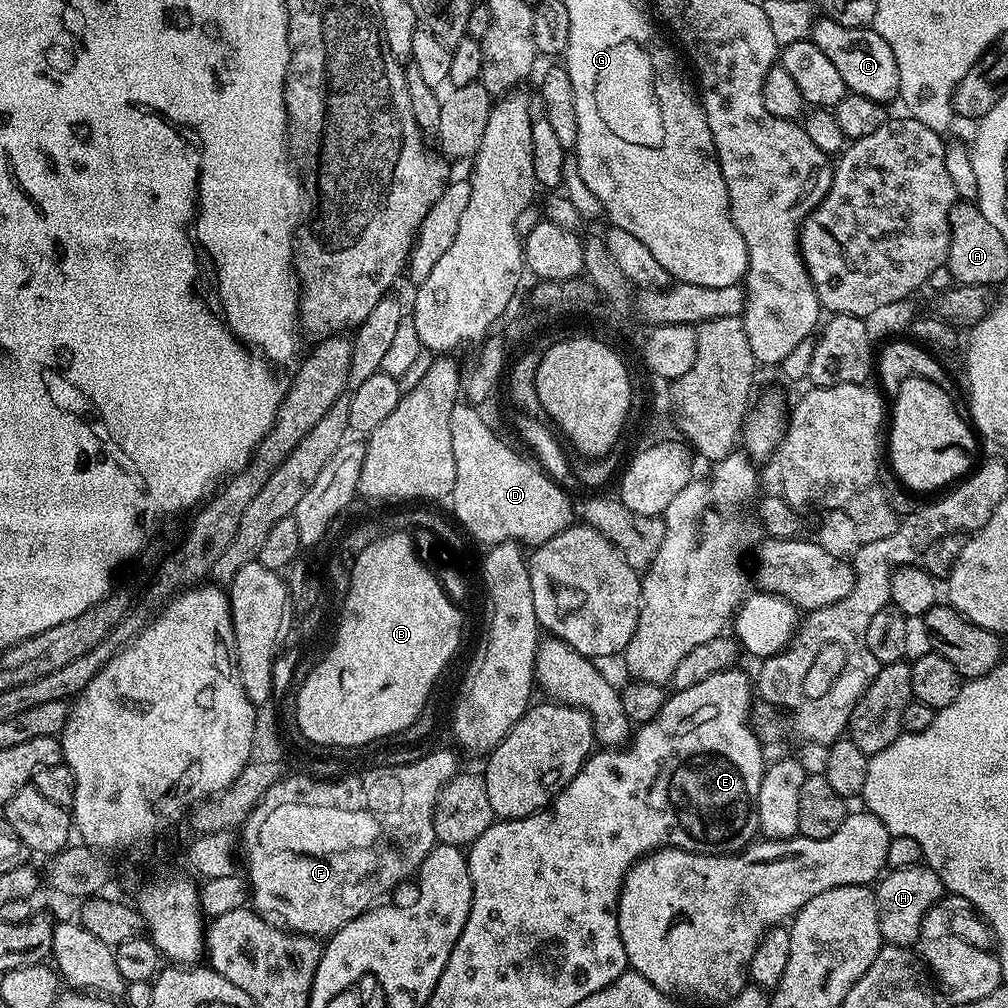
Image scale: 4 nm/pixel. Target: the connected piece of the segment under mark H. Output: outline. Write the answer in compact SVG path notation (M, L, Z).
M919 863L909 868L891 869L875 885L874 891L878 906L878 918L880 919L881 937L889 944L907 948L919 941L922 918L926 918L928 911L940 903L946 889L932 868Z

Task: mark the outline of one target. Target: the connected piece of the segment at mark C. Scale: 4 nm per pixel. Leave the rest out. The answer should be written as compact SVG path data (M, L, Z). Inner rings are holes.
M820 18L812 26L810 39L814 46L818 46L818 50L822 50L822 54L826 54L826 58L830 58L830 63L838 69L845 89L851 95L883 105L887 105L888 100L895 96L897 99L901 91L898 62L894 62L894 50L890 50L886 38L882 38L882 34L878 34L875 28L842 26L833 20Z

